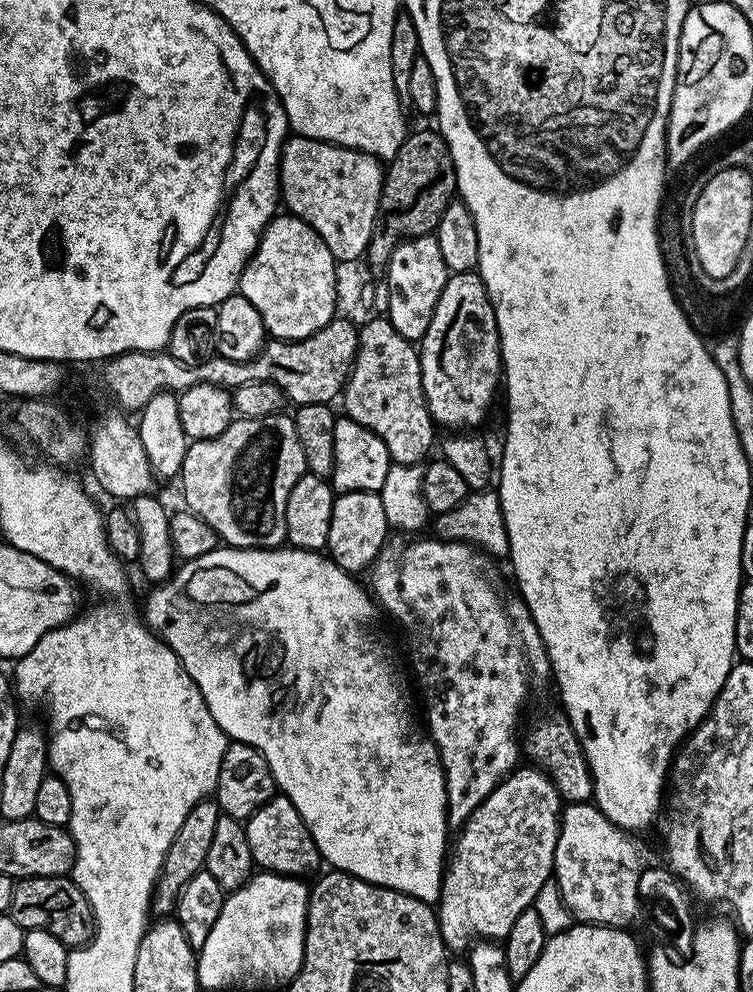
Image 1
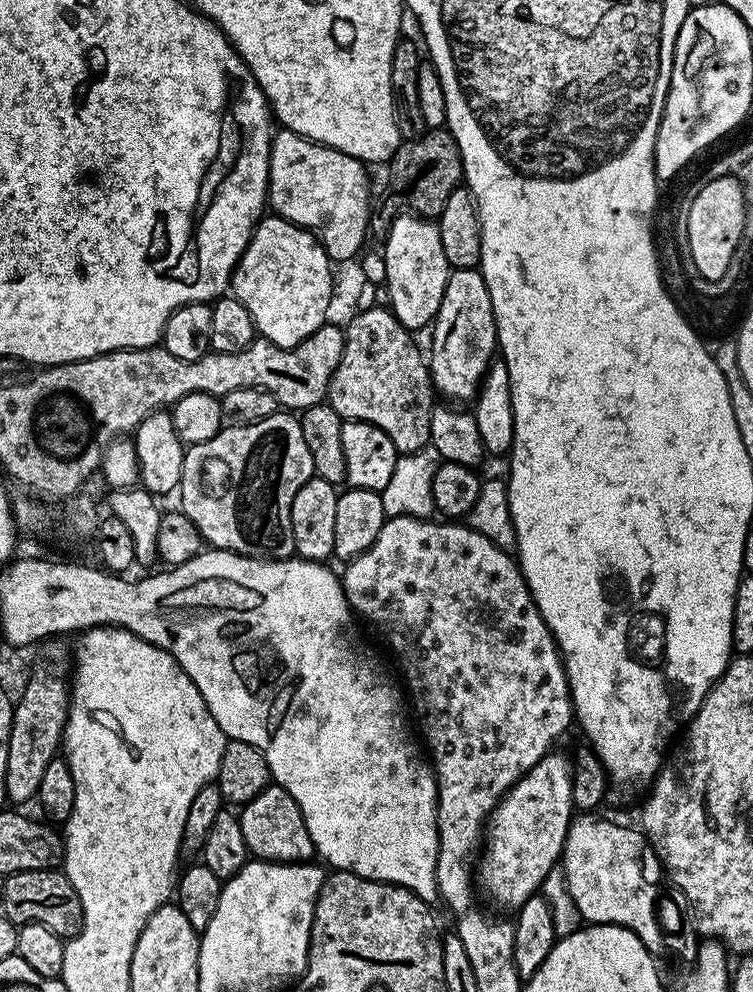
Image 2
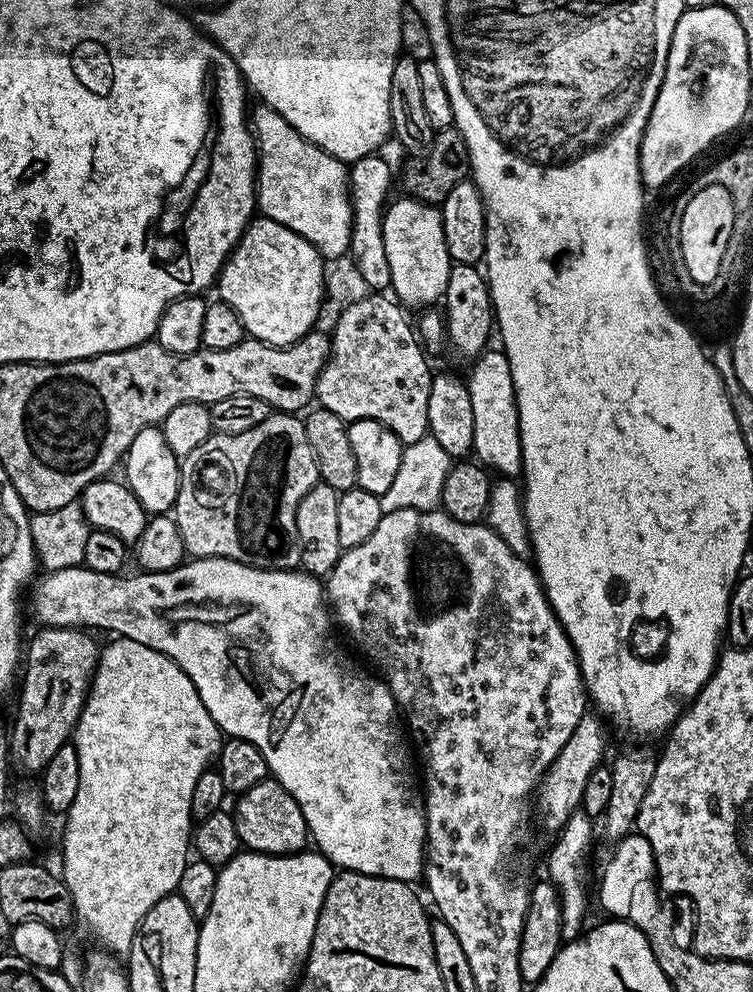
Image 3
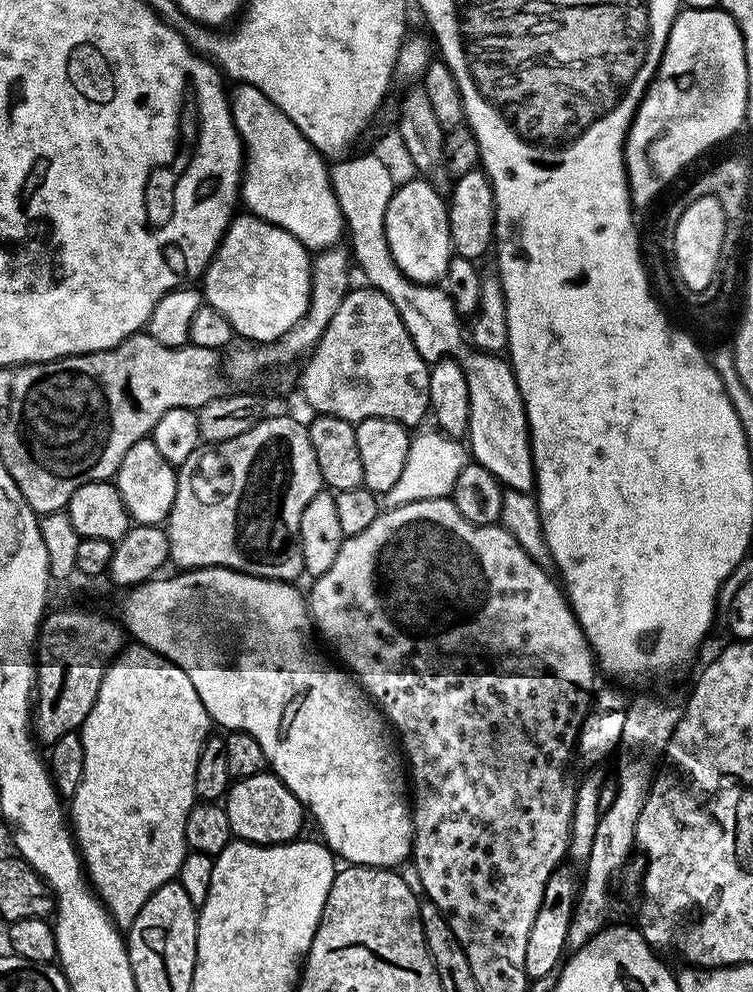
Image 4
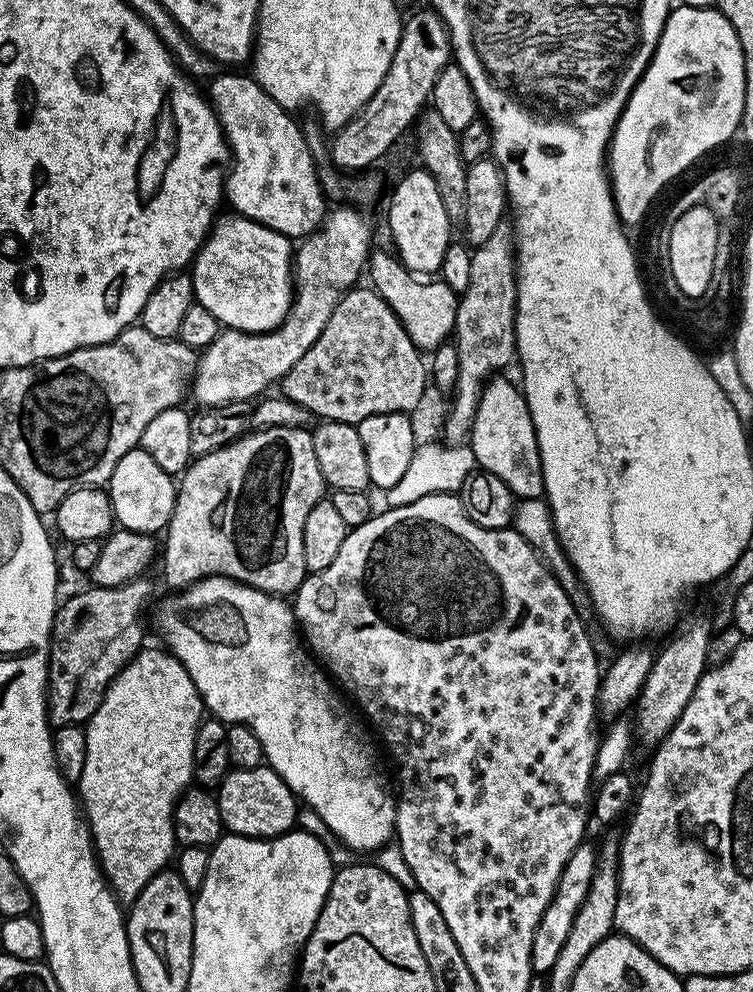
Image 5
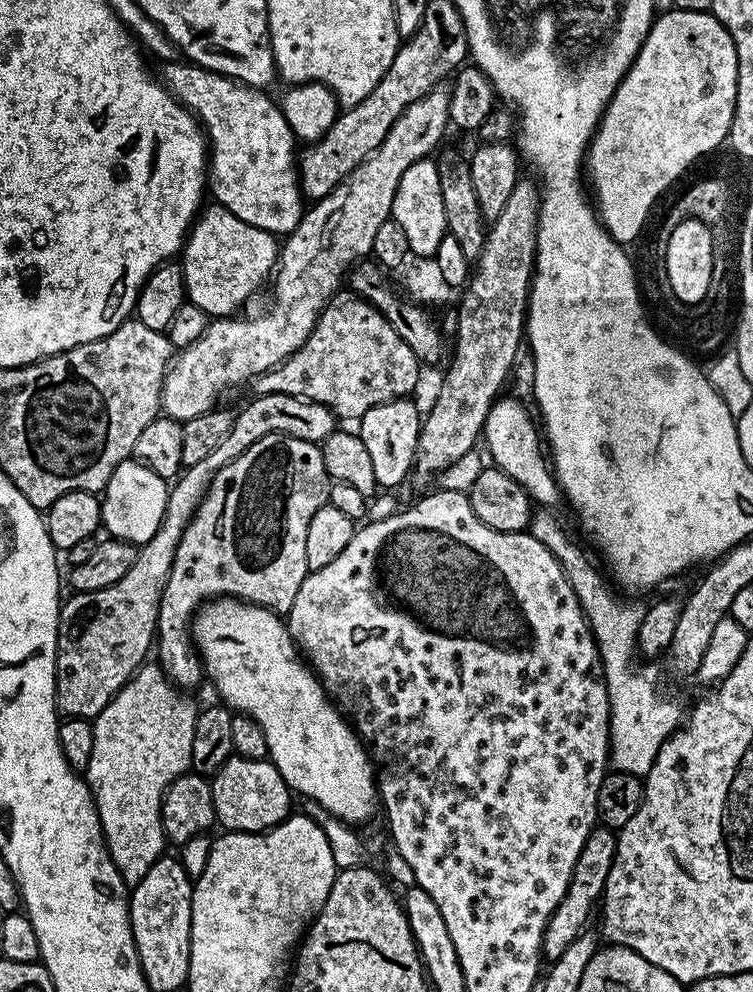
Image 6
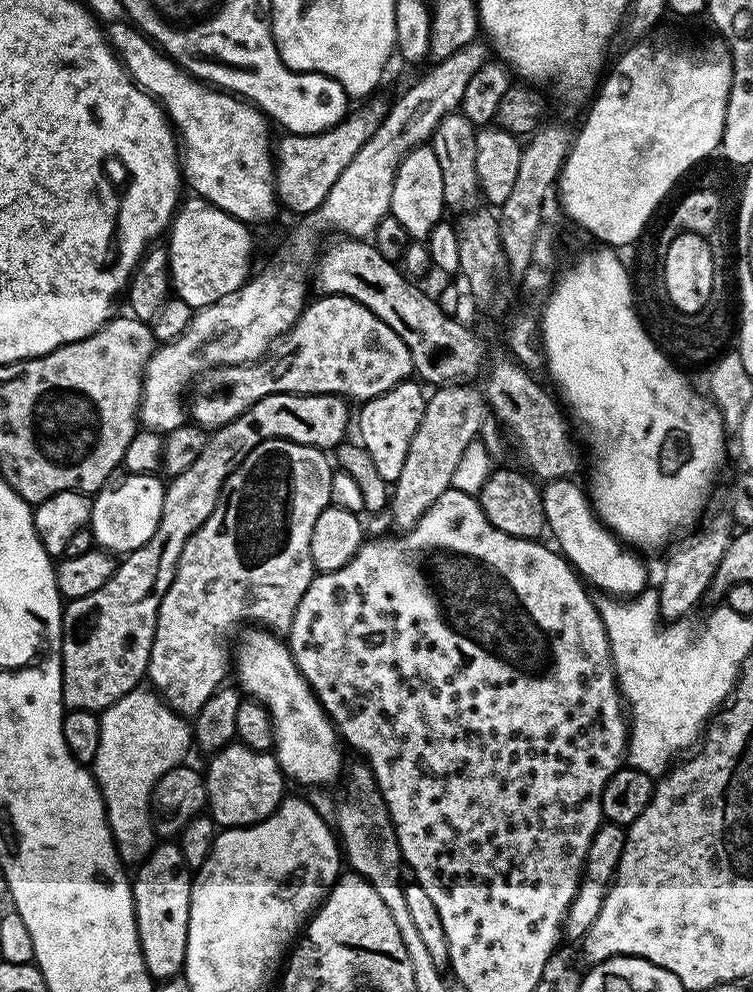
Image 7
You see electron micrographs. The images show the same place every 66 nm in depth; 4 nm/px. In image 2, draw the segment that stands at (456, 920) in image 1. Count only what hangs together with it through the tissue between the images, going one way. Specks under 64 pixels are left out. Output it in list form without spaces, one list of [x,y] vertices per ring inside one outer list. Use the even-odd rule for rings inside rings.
[[[559,750],[543,756],[519,782],[505,792],[482,837],[482,851],[474,880],[500,908],[518,910],[541,891],[546,874],[564,854],[568,825],[572,823],[572,773],[574,764]]]

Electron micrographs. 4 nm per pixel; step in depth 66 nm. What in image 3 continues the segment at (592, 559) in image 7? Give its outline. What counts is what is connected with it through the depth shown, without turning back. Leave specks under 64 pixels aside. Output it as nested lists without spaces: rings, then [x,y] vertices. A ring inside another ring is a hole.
[[[488,348],[475,357],[466,383],[474,415],[473,453],[485,467],[498,470],[508,478],[517,477],[522,471],[520,427],[514,384],[509,360],[501,349]]]

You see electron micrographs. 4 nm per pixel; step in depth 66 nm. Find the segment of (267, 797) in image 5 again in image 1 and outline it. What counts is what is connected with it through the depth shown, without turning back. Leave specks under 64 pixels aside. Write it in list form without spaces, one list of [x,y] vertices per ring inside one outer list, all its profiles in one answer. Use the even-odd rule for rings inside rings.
[[[286,795],[273,796],[270,802],[266,802],[255,814],[248,817],[244,824],[244,833],[250,842],[252,859],[263,871],[277,872],[279,876],[308,878],[322,864],[320,851],[316,849],[306,822],[302,822],[294,802],[290,802]]]

